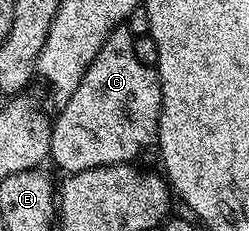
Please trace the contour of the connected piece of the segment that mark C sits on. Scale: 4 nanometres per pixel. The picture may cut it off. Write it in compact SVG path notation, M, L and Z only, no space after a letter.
M126 25L112 30L93 64L89 64L85 76L81 76L81 84L77 84L73 96L69 96L67 103L58 111L59 115L54 115L49 158L63 169L64 175L85 172L89 168L134 163L156 141L163 103L159 72L156 67L146 66L137 60L135 39L136 35Z

